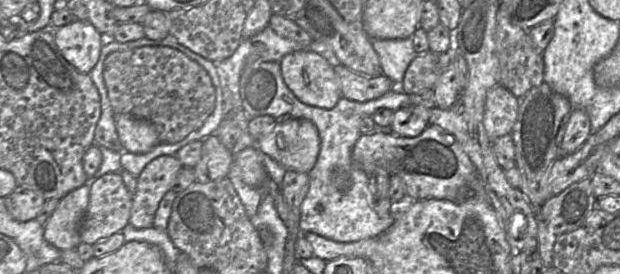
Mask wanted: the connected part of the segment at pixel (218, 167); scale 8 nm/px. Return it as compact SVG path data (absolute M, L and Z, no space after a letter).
M214 134L201 139L202 153L195 165L196 182L209 183L228 176L234 155Z

